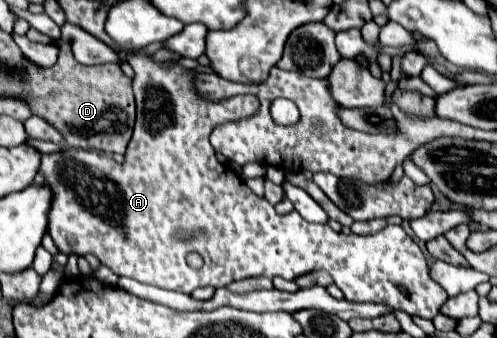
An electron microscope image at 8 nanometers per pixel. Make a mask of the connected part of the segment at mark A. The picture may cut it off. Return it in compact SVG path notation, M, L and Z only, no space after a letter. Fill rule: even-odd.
M130 55L128 57L128 63L132 65L134 69L134 95L136 95L136 109L138 109L138 115L136 115L136 125L134 125L134 135L128 143L128 149L126 149L126 155L124 155L124 161L122 163L116 163L112 159L112 155L108 153L100 153L100 151L84 151L84 149L72 149L72 147L66 147L58 153L48 153L48 155L42 155L42 165L40 165L40 173L44 175L44 181L52 193L52 201L50 201L50 209L48 209L48 233L52 235L56 247L62 251L62 253L76 253L76 255L86 255L86 253L92 253L96 255L106 267L110 267L116 275L124 275L124 277L130 277L130 279L136 279L140 283L148 283L148 285L156 285L156 287L162 287L162 289L172 289L172 291L182 291L182 293L192 293L196 287L204 287L204 285L212 285L212 287L226 287L230 283L234 283L236 279L248 279L248 277L284 277L288 281L304 275L304 273L310 273L310 271L316 271L316 269L324 269L332 275L334 283L344 291L344 297L348 301L360 301L360 303L384 303L392 309L400 309L400 311L406 311L408 315L412 317L424 317L424 319L434 319L438 313L440 313L440 307L444 305L444 301L448 299L446 291L436 285L430 275L428 275L428 267L426 267L426 259L420 251L420 247L406 235L406 231L400 227L400 225L388 225L384 227L380 233L376 235L344 235L344 233L336 233L330 229L330 225L316 225L316 223L308 223L304 221L296 211L288 213L288 215L278 215L274 211L274 207L264 199L264 197L258 197L254 195L252 191L248 191L248 185L244 183L244 179L240 175L236 175L230 167L222 165L216 155L214 155L214 147L210 145L210 133L216 125L222 125L222 123L228 123L228 121L240 121L240 119L246 119L246 117L252 117L256 115L256 111L260 109L260 101L256 95L236 95L232 99L226 99L224 103L204 103L202 99L196 99L196 95L192 95L192 75L180 67L172 67L172 69L164 69L160 67L158 63L150 61L148 57L142 57L142 55ZM178 229L184 229L184 231L196 231L200 235L200 239L190 239L190 241L180 241L176 239L176 231ZM188 253L198 253L202 255L204 259L204 267L202 269L192 269L186 261Z

